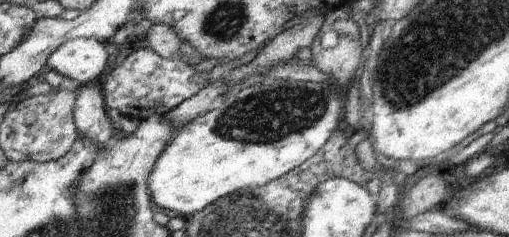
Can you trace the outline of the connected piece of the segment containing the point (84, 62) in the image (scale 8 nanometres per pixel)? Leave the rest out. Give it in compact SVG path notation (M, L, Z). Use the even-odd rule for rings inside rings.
M81 37L62 44L50 56L46 69L86 85L105 74L112 65L106 43Z

